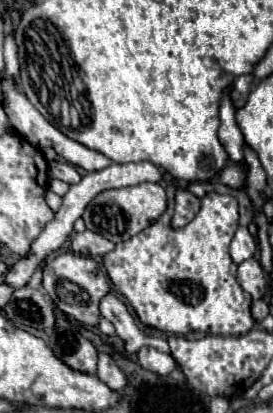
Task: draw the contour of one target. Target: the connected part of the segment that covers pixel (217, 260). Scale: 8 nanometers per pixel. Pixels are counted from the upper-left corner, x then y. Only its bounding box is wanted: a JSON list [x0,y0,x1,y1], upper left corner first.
[103,185,255,335]

